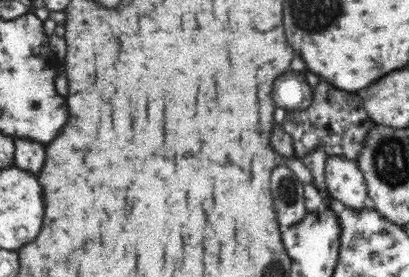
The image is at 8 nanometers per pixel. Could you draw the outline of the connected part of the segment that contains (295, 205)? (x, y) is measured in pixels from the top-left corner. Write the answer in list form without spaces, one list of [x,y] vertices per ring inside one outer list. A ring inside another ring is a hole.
[[[279,164],[271,176],[273,207],[283,233],[308,213],[305,207],[305,186],[286,164]]]

